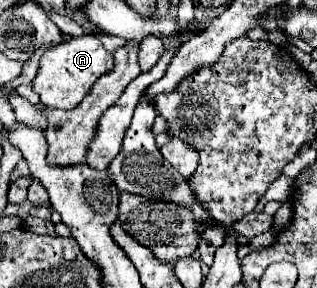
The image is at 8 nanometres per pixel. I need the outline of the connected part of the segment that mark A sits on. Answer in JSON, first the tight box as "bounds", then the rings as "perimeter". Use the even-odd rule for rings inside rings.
{"bounds":[33,35,113,109],"perimeter":[[[81,35],[49,47],[39,65],[39,73],[33,81],[35,93],[39,93],[41,103],[55,109],[75,109],[85,95],[91,91],[93,83],[107,71],[113,69],[113,55],[103,47],[95,35]]]}

